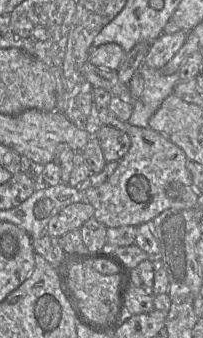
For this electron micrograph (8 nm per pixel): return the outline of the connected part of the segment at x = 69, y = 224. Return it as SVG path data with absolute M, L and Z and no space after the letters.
M73 203L55 216L47 225L47 235L60 238L73 230L80 230L82 225L94 217L94 208L90 203Z

